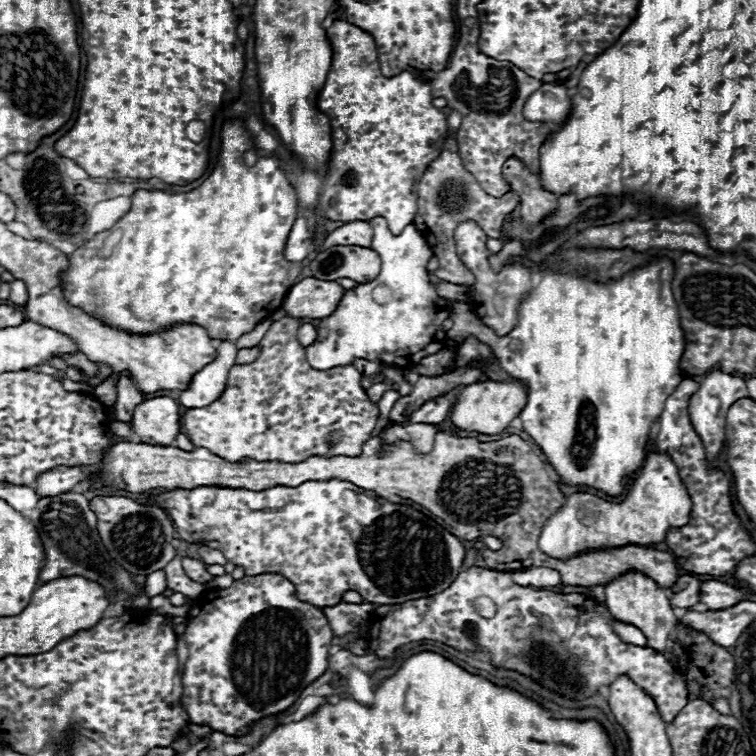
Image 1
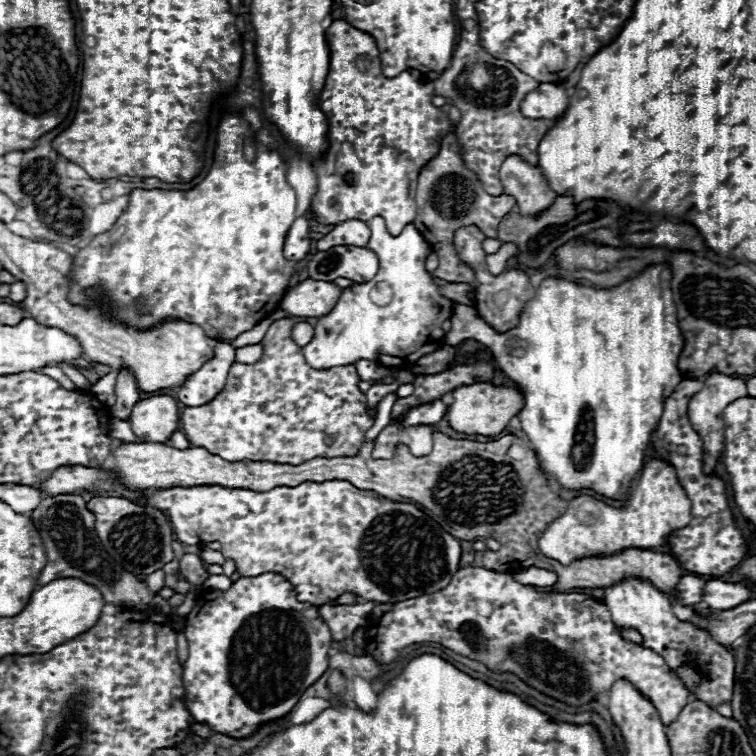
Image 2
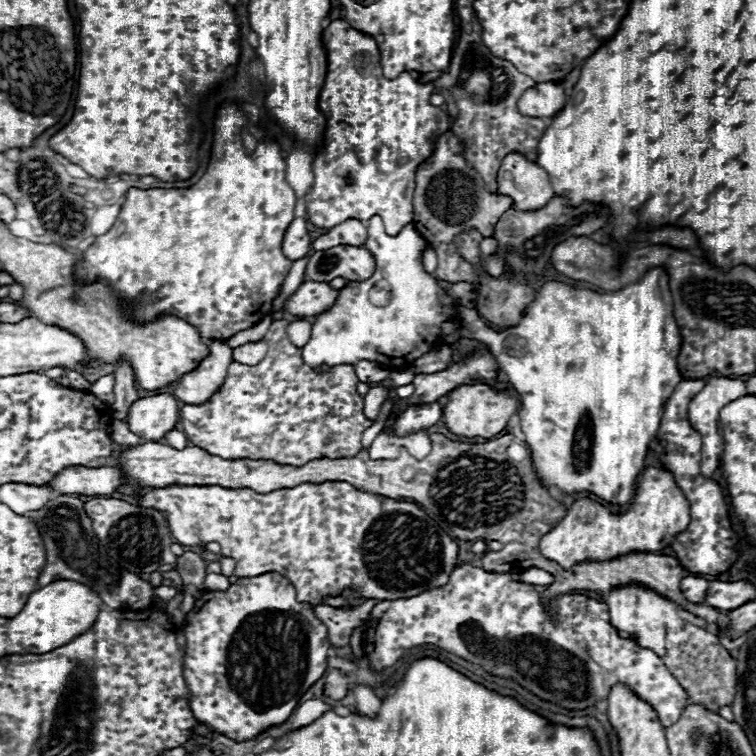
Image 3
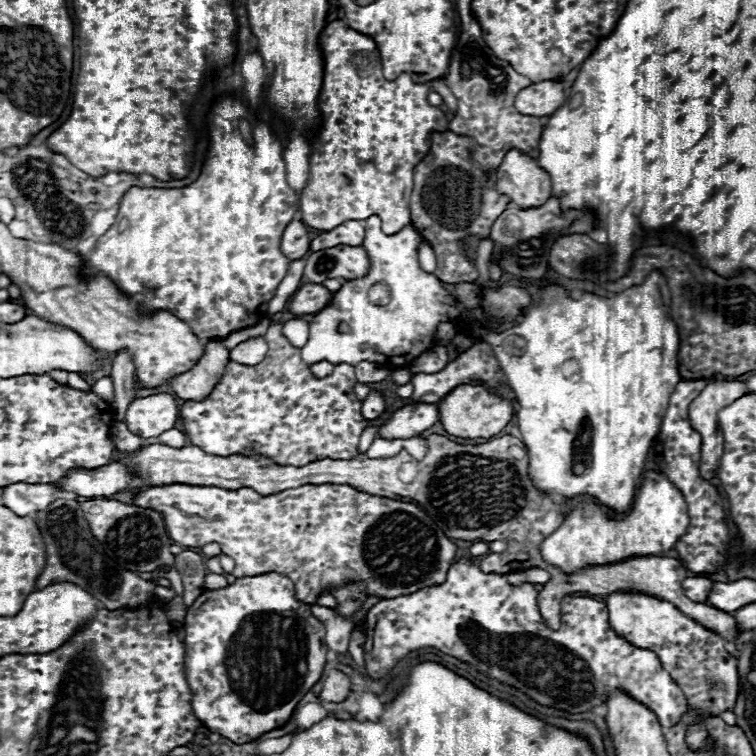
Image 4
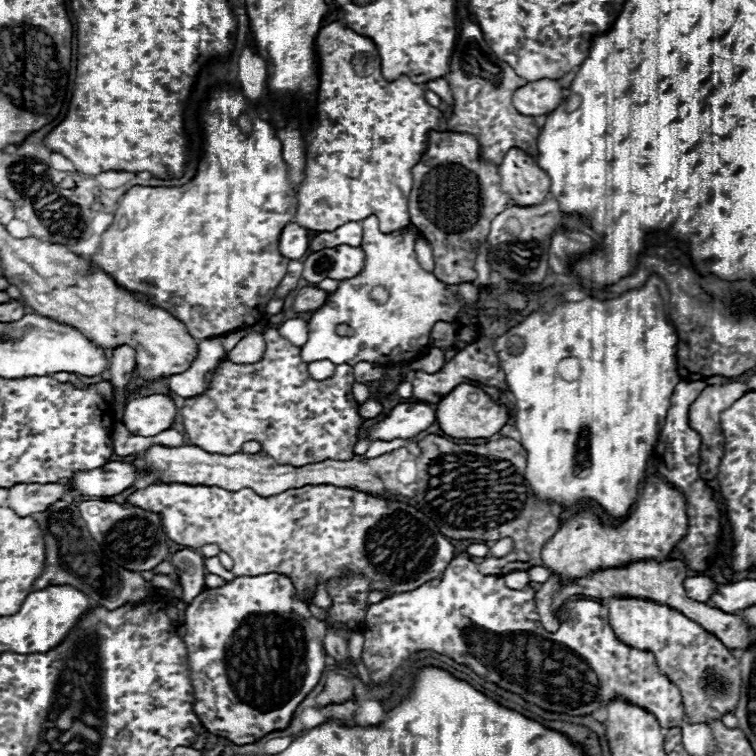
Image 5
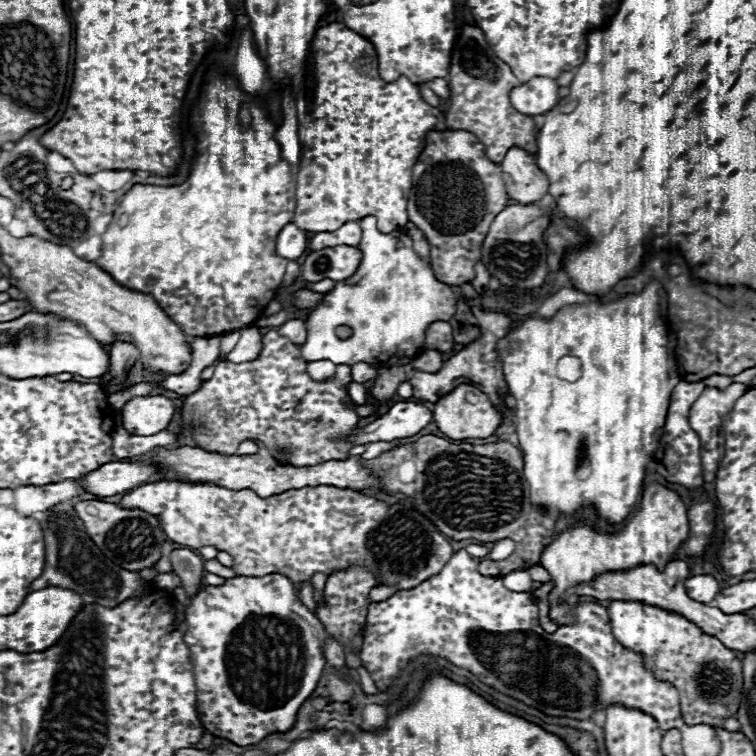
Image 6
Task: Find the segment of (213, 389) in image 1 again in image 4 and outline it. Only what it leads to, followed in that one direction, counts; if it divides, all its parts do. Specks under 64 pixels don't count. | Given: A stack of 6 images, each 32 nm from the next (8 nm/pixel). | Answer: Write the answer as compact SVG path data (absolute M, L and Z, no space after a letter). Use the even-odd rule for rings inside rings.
M220 340L204 342L204 354L200 360L184 374L170 380L174 394L182 400L202 400L214 388L218 376L222 376L230 350L222 346Z

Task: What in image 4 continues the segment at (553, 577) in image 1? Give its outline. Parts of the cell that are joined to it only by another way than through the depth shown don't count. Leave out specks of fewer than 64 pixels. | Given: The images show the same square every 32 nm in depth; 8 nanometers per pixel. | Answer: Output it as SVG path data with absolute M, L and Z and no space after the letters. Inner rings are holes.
M530 568L526 572L526 578L528 578L530 584L546 584L550 580L550 576L548 576L548 572L544 568Z

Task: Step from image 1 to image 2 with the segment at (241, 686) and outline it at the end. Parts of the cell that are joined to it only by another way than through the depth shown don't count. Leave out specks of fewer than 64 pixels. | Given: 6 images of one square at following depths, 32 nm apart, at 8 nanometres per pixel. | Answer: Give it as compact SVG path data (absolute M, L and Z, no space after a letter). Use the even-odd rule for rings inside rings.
M260 574L238 578L226 592L204 590L186 616L184 636L188 640L188 658L182 680L186 686L186 706L196 722L208 724L214 732L230 738L248 738L262 724L282 720L298 704L312 682L328 670L330 630L318 616L316 606L298 602L294 586L280 574Z

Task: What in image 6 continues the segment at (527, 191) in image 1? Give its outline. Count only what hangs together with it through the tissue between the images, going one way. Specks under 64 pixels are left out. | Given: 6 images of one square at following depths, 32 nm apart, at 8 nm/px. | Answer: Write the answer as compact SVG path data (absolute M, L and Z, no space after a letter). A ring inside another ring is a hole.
M510 148L500 162L500 168L506 176L506 192L516 202L534 204L548 192L548 178L536 166L536 160L530 152L524 152L522 148Z

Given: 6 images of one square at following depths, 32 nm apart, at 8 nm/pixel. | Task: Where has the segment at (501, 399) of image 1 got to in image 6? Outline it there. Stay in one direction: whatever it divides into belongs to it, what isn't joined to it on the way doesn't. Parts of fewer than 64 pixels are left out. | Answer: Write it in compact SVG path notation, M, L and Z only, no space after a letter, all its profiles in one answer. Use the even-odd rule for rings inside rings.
M462 384L458 388L454 388L450 394L442 396L436 404L434 404L434 410L432 410L432 420L436 422L438 430L452 438L452 440L464 440L464 438L488 438L492 436L500 422L502 422L502 412L496 410L492 406L492 402L488 400L488 396L484 392L480 392L478 388L474 386L468 386L468 384Z

